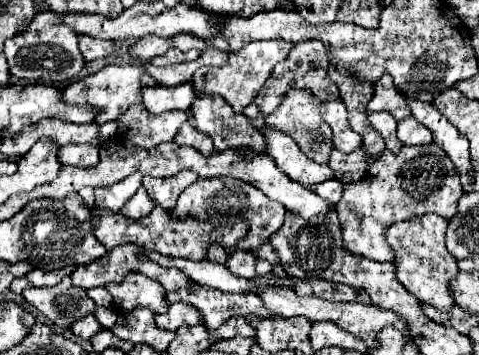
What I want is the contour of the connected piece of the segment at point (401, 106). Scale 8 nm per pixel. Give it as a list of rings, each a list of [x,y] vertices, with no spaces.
[[[384,75],[378,81],[378,85],[374,85],[374,95],[372,95],[372,99],[370,99],[366,109],[368,109],[368,113],[386,111],[396,121],[402,121],[404,117],[412,115],[406,97],[392,85],[392,77],[390,75]]]

